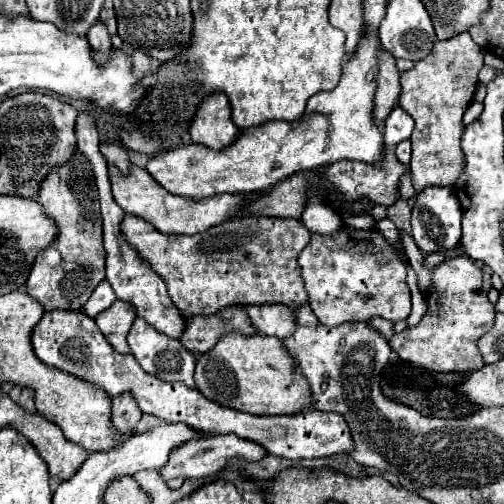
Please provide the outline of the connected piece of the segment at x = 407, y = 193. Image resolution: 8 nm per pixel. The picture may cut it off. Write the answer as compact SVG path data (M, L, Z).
M409 172L401 176L399 192L401 192L401 200L409 200L409 198L415 196L415 188L413 188L413 184L411 184L411 176L409 176Z

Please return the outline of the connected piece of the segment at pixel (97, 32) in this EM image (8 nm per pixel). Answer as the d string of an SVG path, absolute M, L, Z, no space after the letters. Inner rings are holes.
M97 20L97 22L89 28L87 38L89 38L91 48L95 48L95 60L97 60L97 62L107 60L109 54L111 54L111 36L109 36L109 32L107 32L107 26L105 26L101 20Z

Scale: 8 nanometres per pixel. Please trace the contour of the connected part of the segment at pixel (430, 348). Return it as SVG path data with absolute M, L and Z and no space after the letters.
M455 256L433 272L433 292L427 296L433 308L427 310L417 328L393 334L389 344L397 356L433 372L471 372L483 368L477 340L493 328L495 308L481 288L483 272L469 256Z

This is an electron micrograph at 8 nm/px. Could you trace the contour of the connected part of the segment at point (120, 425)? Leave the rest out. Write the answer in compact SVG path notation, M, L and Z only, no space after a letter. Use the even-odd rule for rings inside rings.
M121 394L113 400L113 426L119 430L119 432L133 432L135 430L135 424L141 420L141 412L133 400L131 394Z

